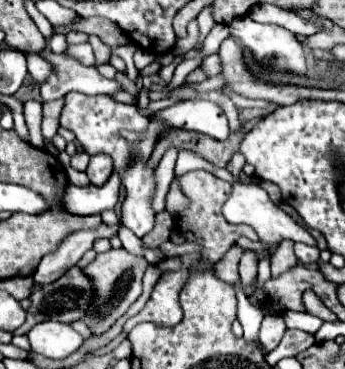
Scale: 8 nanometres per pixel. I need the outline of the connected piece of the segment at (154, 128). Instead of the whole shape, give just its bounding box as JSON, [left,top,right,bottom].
[123,99,229,161]

